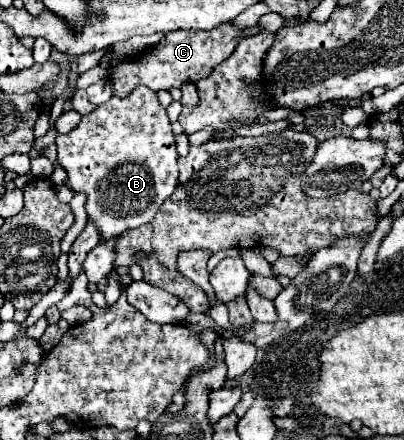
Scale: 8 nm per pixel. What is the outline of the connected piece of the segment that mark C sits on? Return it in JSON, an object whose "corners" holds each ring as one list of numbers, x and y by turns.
{"corners":[[232,21,222,23,210,31,170,31,154,47,146,49,140,55,124,59,112,67,112,73,108,77,108,81,112,85,112,93,116,97,126,97,138,85,146,85,152,91,160,91,160,89,170,91,174,87,180,89,184,83,198,83,200,79,208,77,214,71,214,67,224,63,224,59,228,59,228,55,232,55,232,51,236,49,236,45,242,39,254,37,260,31,262,29,258,25,240,29]]}

